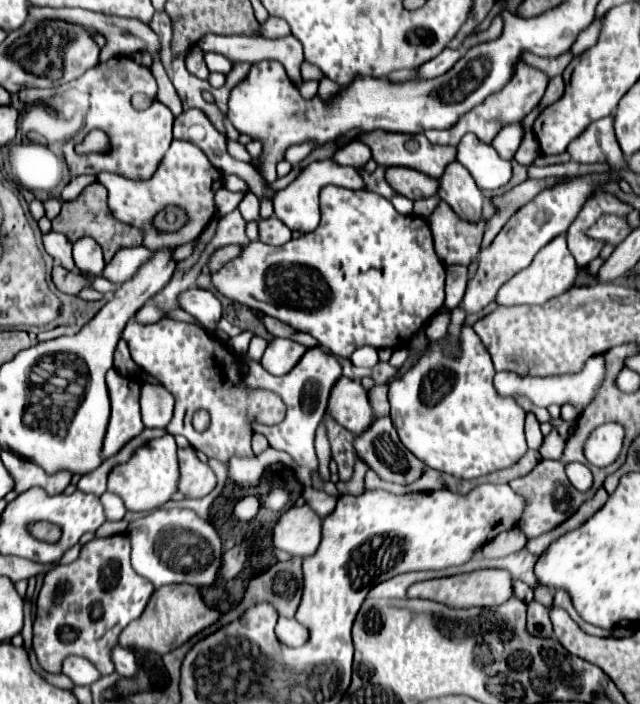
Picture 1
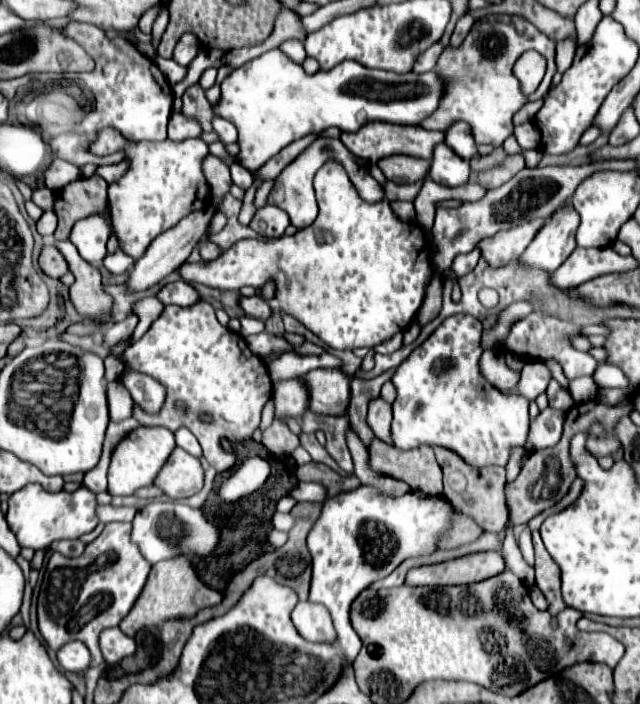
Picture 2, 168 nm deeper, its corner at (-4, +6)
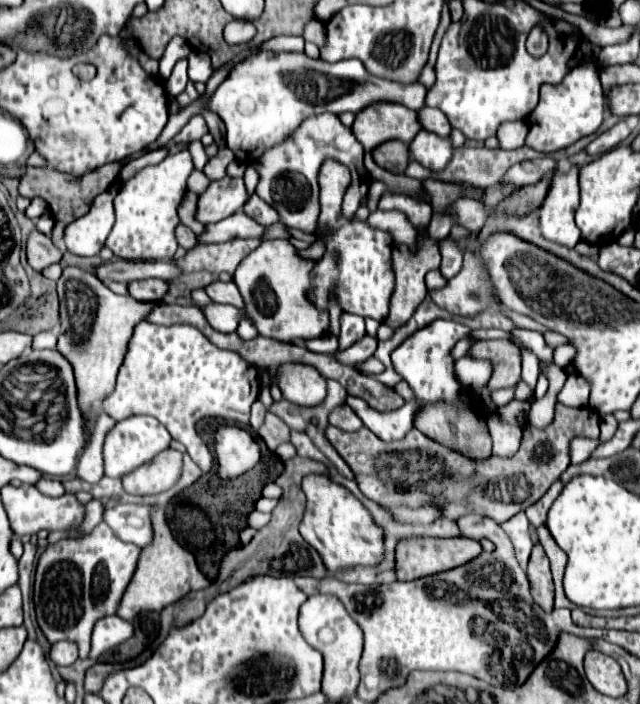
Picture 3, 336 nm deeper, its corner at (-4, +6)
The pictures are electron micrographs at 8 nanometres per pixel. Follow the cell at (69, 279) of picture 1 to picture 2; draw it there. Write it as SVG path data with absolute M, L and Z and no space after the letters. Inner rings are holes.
M44 244L42 252L38 256L38 264L40 264L42 272L50 278L60 278L68 272L68 264L54 244Z

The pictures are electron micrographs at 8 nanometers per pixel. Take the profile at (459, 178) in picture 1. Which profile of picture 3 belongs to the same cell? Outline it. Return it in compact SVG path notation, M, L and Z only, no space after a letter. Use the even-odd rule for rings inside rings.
M428 130L418 132L410 144L414 160L434 172L442 172L452 162L452 150L454 146L450 138L440 138Z

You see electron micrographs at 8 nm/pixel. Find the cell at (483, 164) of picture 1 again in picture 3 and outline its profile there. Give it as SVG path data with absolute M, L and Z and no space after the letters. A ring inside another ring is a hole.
M424 106L424 108L418 112L418 116L420 116L420 122L422 122L424 130L434 132L434 134L438 134L438 136L442 136L442 138L448 138L448 136L450 136L450 132L452 132L450 122L448 122L448 118L444 118L444 114L442 114L440 110Z

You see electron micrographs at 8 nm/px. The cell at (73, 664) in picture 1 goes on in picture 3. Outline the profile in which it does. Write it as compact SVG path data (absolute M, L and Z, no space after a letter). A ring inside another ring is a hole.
M56 642L52 644L50 658L56 666L72 666L78 660L78 646L72 642Z

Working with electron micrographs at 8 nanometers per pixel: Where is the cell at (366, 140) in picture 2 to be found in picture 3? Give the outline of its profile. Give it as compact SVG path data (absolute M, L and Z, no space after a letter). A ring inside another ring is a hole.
M374 104L356 116L356 130L352 132L364 150L372 152L376 146L390 140L410 144L420 130L422 126L416 112L400 104Z

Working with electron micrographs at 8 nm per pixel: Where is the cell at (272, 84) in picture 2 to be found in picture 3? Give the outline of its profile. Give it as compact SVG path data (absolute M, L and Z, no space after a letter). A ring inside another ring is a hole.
M258 52L236 64L204 106L216 112L226 124L226 146L234 152L236 160L242 162L244 158L244 164L252 164L264 150L290 138L306 118L324 112L338 116L352 112L356 116L360 110L378 102L402 104L408 110L418 112L424 106L424 98L426 88L420 82L400 84L374 76L360 60L328 64L296 52Z

